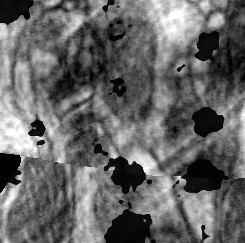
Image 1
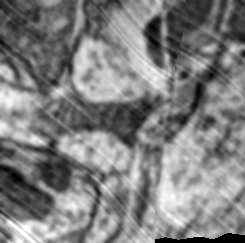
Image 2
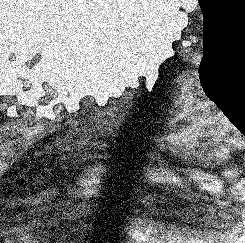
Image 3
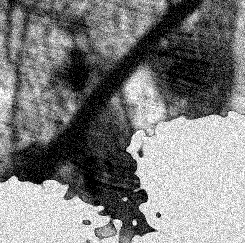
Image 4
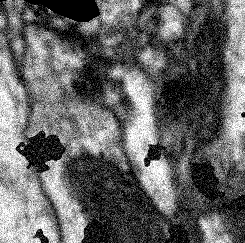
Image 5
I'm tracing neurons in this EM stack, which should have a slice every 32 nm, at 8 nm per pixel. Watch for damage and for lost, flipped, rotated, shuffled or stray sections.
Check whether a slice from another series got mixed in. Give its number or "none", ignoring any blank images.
2

